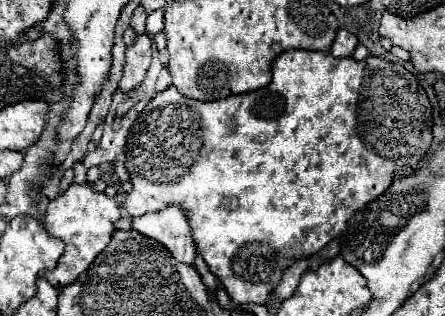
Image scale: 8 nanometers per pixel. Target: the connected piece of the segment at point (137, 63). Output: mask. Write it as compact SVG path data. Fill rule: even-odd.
M142 33L138 35L138 39L134 41L134 45L130 45L126 49L126 63L124 63L124 75L120 79L120 89L124 93L128 93L130 89L138 87L150 67L150 59L152 59L152 39Z

